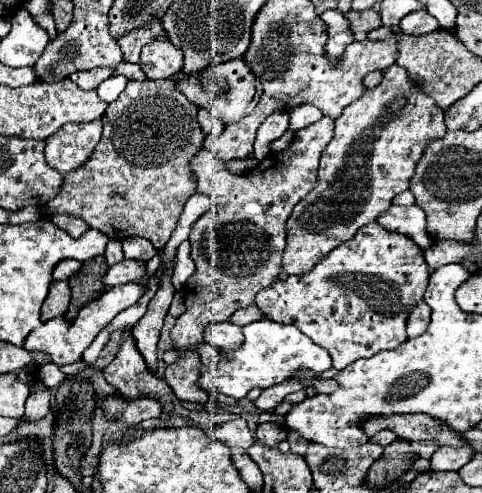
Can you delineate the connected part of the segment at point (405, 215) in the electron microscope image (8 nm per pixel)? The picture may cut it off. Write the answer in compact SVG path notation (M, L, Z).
M391 205L383 213L383 217L379 217L377 223L381 227L385 225L385 229L389 229L389 231L403 233L405 237L412 239L422 250L426 250L433 243L426 230L426 215L417 205L411 205L411 207Z

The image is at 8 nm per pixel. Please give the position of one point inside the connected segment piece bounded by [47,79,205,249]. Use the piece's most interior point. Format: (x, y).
(136, 182)

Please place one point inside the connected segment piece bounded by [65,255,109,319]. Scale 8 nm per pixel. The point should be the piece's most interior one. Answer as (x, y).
(86, 285)

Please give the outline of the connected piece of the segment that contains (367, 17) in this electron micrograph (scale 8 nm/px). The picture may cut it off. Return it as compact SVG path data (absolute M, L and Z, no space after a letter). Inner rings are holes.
M367 9L367 11L347 11L345 17L351 21L351 31L353 31L357 41L367 39L367 33L381 25L379 13L373 11L373 9Z

